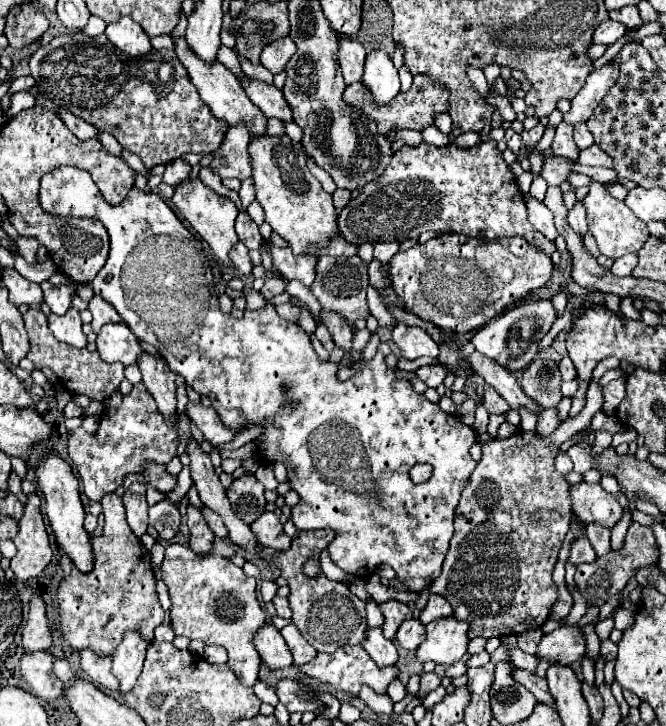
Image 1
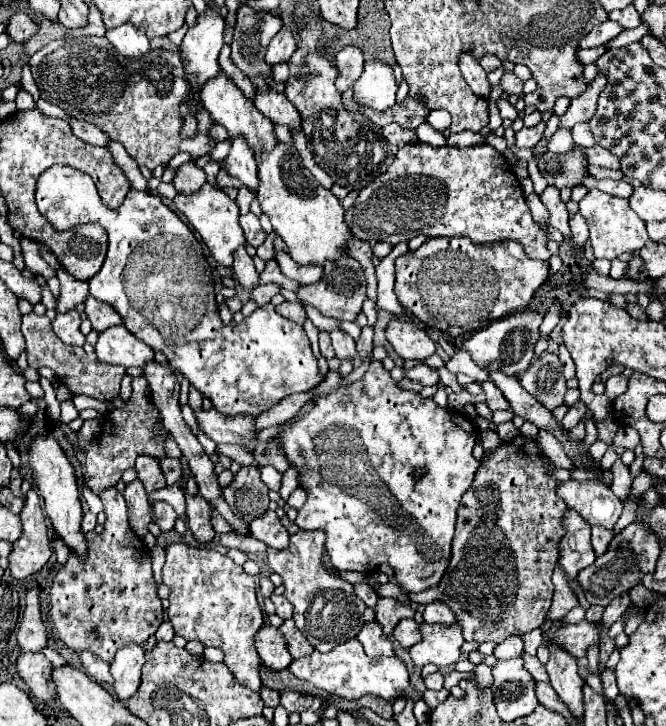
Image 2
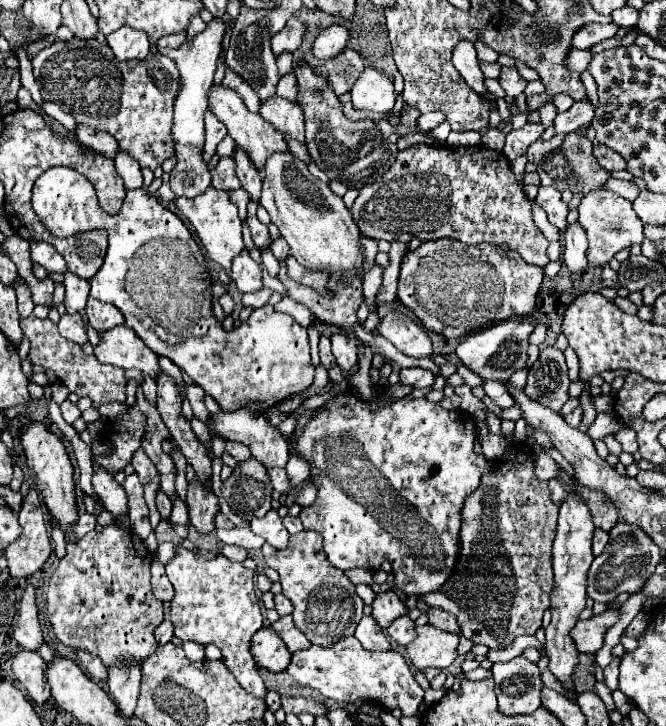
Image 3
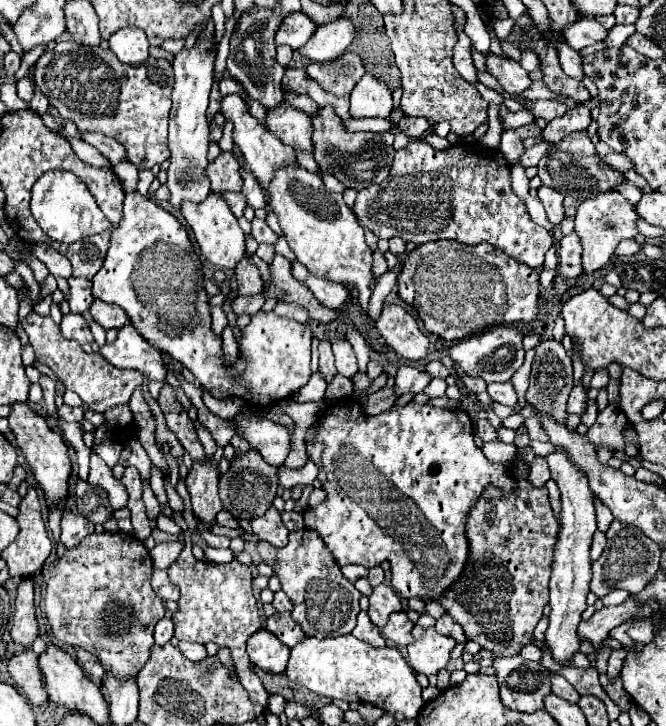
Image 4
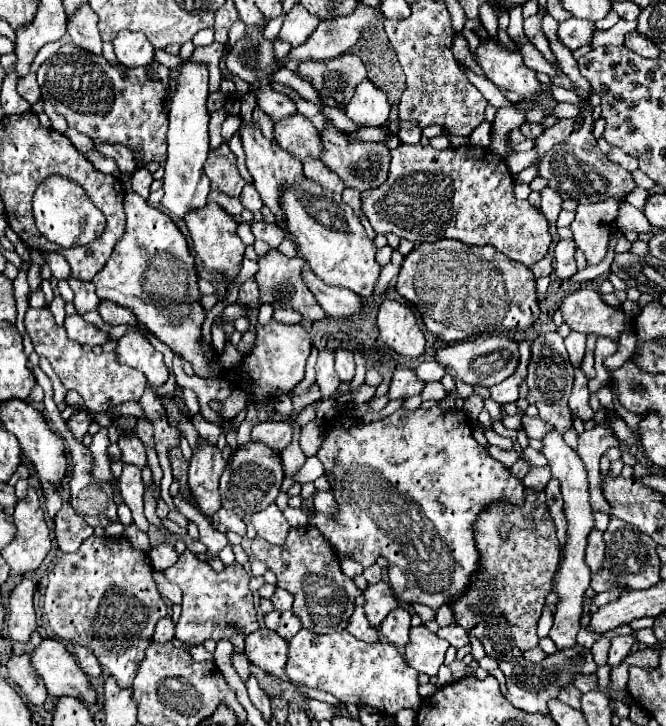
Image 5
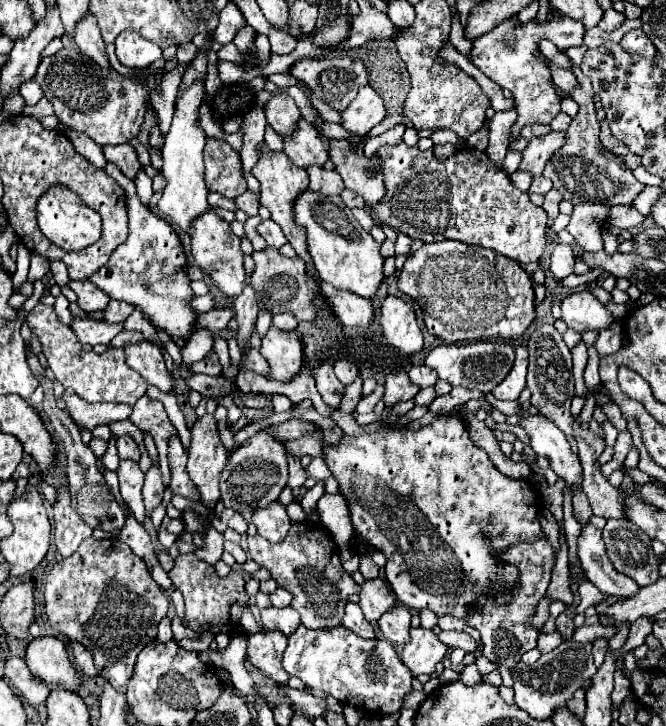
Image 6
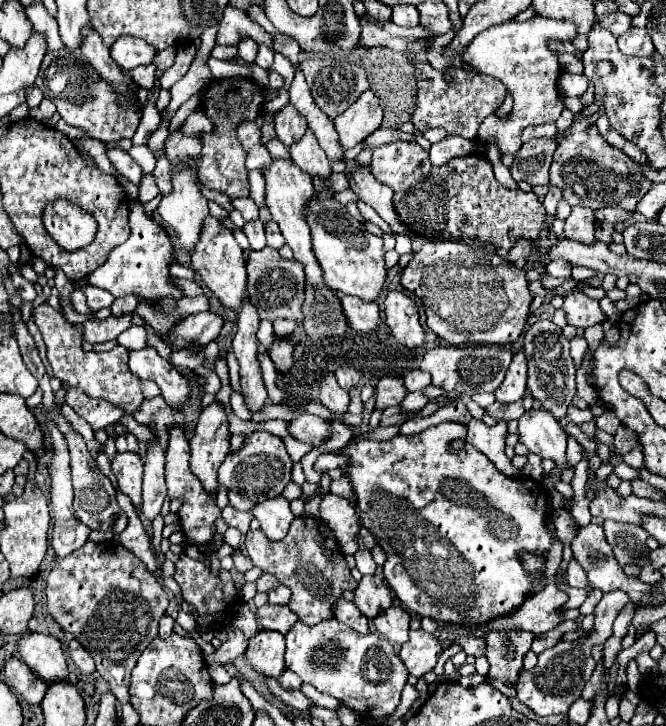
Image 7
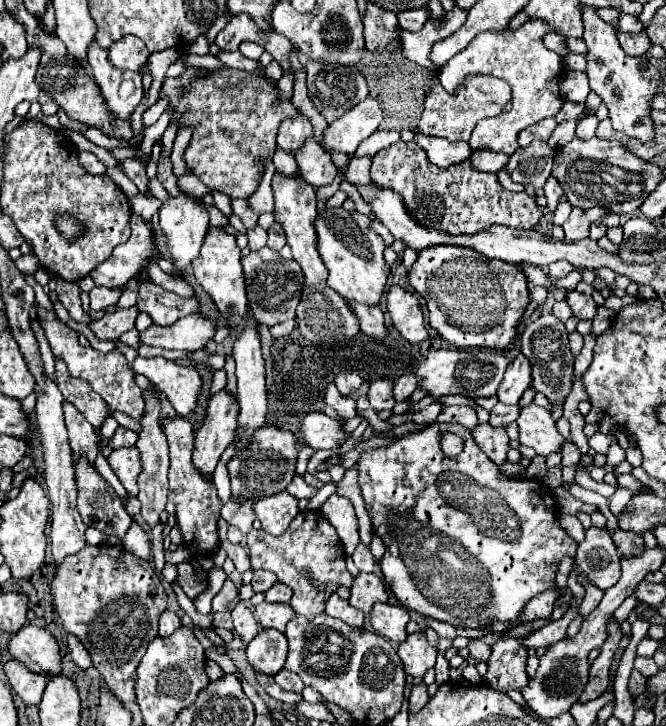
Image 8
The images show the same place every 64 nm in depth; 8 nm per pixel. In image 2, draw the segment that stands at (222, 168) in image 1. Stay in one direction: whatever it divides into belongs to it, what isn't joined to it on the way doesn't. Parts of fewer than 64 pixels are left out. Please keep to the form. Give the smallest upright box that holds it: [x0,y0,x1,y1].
[220,136,258,190]

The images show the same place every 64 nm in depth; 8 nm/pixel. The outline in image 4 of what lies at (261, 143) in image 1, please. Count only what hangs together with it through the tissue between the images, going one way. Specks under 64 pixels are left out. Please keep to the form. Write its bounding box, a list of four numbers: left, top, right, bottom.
[266,162,372,310]

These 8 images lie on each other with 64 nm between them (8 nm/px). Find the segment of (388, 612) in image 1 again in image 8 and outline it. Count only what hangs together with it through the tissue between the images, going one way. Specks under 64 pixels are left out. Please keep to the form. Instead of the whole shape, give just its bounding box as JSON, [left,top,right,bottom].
[350,574,388,614]

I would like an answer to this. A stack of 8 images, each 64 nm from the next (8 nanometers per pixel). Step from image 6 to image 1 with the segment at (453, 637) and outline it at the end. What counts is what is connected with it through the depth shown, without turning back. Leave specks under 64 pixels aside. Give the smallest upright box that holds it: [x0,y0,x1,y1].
[420,594,452,624]

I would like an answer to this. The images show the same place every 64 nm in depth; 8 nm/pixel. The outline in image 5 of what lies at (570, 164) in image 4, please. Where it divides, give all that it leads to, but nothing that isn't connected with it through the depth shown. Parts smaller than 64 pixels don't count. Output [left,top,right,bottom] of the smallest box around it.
[538,106,636,204]

